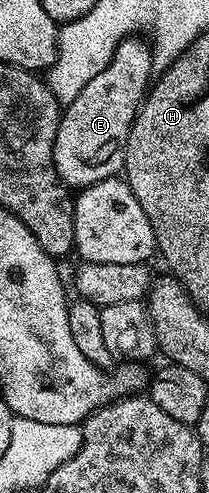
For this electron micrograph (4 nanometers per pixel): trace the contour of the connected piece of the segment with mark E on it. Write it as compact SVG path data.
M144 37L122 39L114 49L110 65L106 65L106 69L93 77L82 93L61 110L58 133L54 137L54 165L58 177L68 188L83 189L123 172L128 128L144 102L152 74L149 40Z

